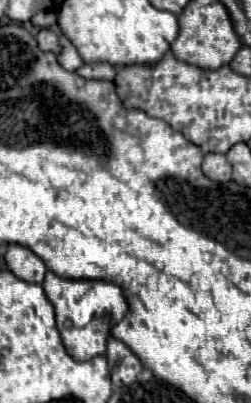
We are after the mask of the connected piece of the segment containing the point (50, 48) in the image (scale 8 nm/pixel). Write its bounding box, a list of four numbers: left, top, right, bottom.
[36,28,60,54]

